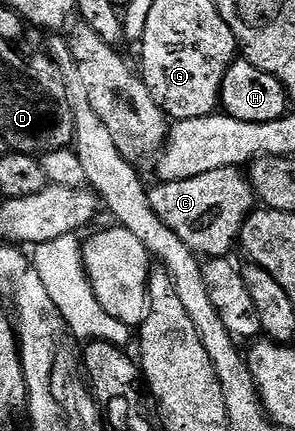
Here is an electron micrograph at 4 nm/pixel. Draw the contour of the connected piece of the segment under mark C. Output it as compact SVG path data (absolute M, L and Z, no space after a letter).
M238 167L213 169L213 173L201 173L201 177L161 181L148 190L148 195L162 223L173 229L173 233L200 257L230 256L231 246L238 241L247 214L257 207L251 180Z

